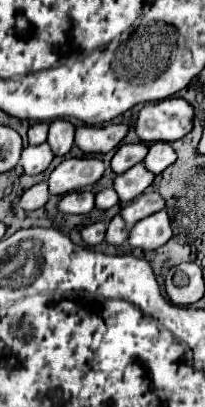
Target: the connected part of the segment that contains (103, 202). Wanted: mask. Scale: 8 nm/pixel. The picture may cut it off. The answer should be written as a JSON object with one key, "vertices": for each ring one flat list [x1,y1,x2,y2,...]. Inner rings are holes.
{"vertices":[[101,189,97,193,97,199,95,199,95,207,97,209,109,209,115,203,119,203,119,197,117,197,117,193,113,189]]}

